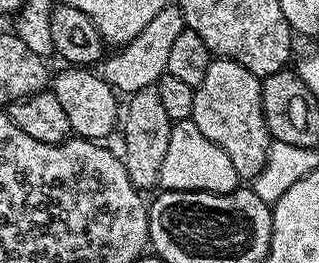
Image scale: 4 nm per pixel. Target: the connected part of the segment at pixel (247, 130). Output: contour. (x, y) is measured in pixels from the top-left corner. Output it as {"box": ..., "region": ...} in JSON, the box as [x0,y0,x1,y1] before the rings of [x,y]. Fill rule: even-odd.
{"box":[190,58,271,181],"region":[[[212,58],[205,81],[195,88],[193,113],[190,118],[213,141],[229,153],[233,169],[237,169],[240,180],[251,181],[261,171],[267,160],[267,150],[271,148],[271,132],[263,116],[263,85],[260,76],[249,73],[237,61]]]}

